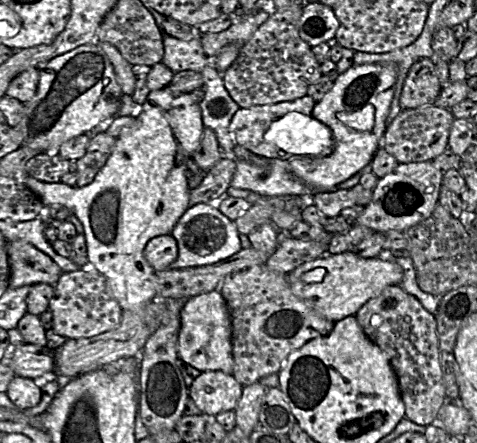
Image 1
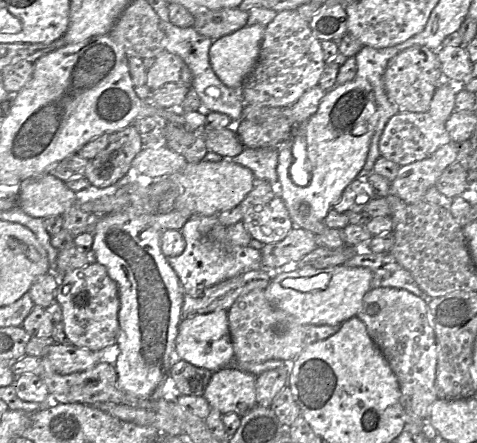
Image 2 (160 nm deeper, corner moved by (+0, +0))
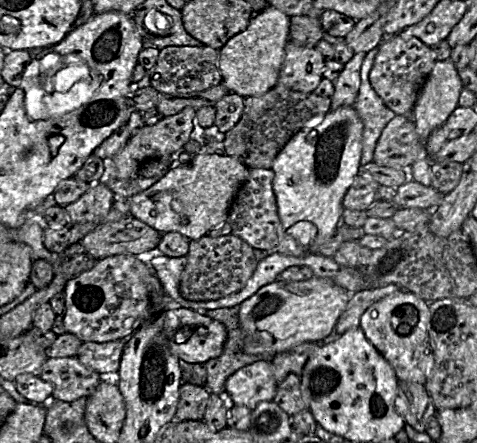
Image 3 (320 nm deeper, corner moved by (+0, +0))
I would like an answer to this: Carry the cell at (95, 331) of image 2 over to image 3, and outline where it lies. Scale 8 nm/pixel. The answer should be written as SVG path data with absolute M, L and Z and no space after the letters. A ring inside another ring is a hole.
M117 254L99 259L95 266L67 281L63 323L65 331L74 334L83 342L109 342L130 337L151 317L151 275L155 274L145 257L132 254Z

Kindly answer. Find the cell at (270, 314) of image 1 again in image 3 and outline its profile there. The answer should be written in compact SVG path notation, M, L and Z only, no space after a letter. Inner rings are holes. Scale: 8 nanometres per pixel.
M388 284L380 288L366 288L357 291L351 295L346 309L338 318L335 328L331 333L319 340L323 344L330 343L336 340L340 335L347 330L355 327L360 327L360 318L362 314L376 301L394 293L395 291L402 290L396 284Z

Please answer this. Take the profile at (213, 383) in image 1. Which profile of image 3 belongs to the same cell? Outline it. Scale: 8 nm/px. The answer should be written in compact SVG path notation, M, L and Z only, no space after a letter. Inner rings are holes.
M259 360L241 367L227 378L224 396L230 405L243 405L253 410L262 401L272 401L276 390L270 361Z

